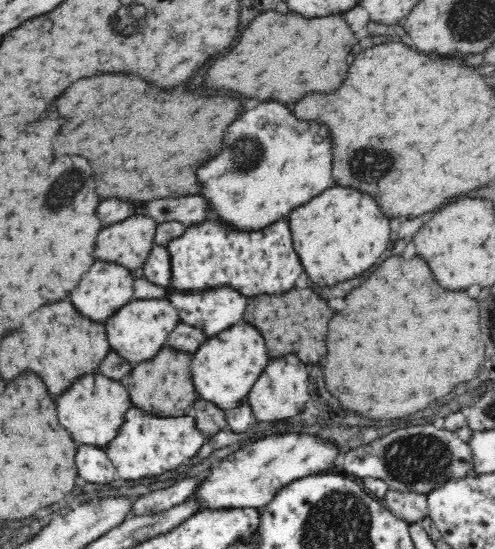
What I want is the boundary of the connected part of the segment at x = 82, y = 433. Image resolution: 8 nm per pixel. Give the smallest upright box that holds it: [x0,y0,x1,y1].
[57,373,131,448]

